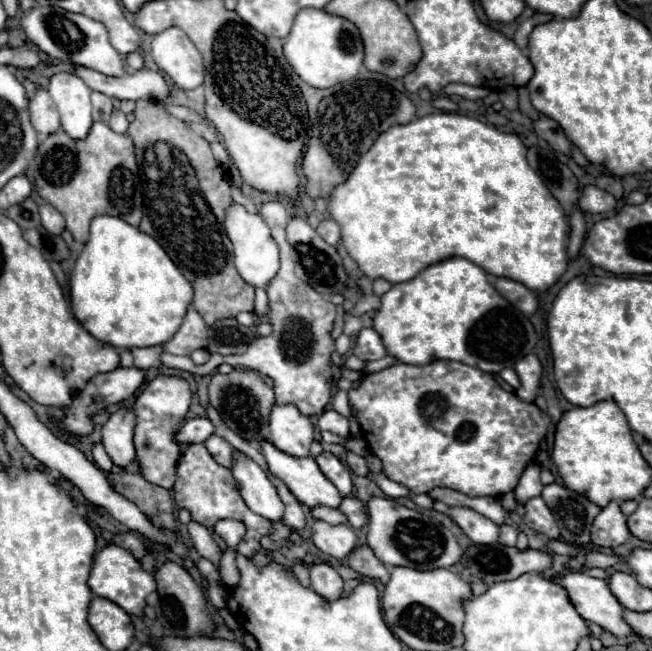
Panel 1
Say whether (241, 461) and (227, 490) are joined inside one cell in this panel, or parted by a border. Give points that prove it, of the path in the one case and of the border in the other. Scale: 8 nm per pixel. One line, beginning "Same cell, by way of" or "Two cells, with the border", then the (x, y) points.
Two cells, with the border (230, 468), (245, 504), (255, 514), (267, 518), (272, 523)

